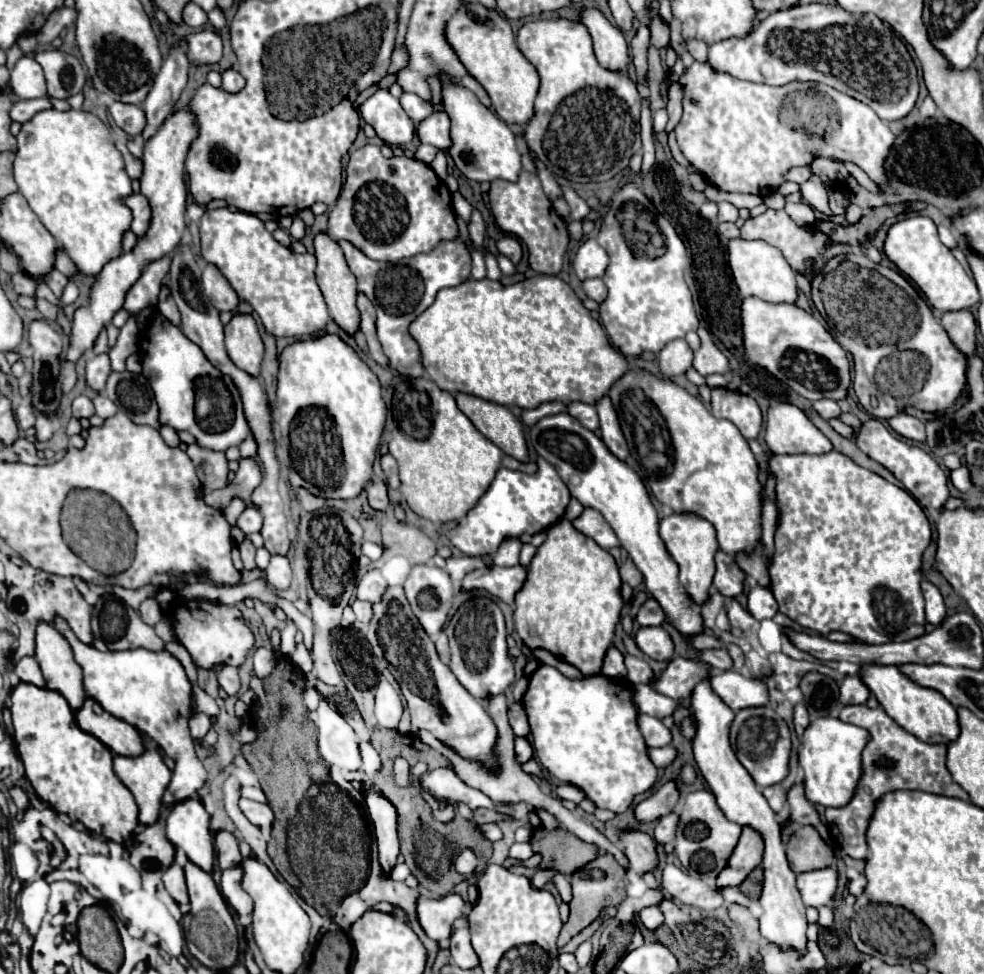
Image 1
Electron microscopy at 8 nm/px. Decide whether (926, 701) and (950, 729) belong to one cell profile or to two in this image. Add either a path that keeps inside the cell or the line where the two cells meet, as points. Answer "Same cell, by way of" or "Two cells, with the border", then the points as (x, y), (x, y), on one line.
Same cell, by way of (946, 726)

